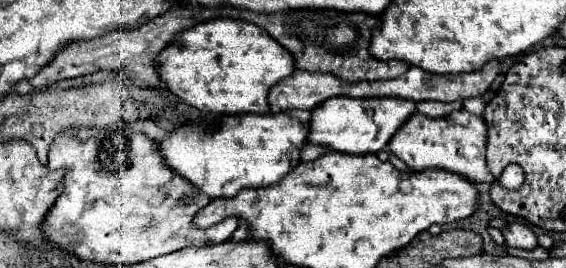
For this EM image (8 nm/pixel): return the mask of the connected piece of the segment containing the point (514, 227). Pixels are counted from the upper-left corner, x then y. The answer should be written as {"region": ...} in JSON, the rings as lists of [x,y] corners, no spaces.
{"region":[[[509,223],[507,227],[501,229],[503,237],[505,237],[505,245],[507,247],[519,247],[519,249],[535,249],[537,247],[537,235],[521,223]]]}

